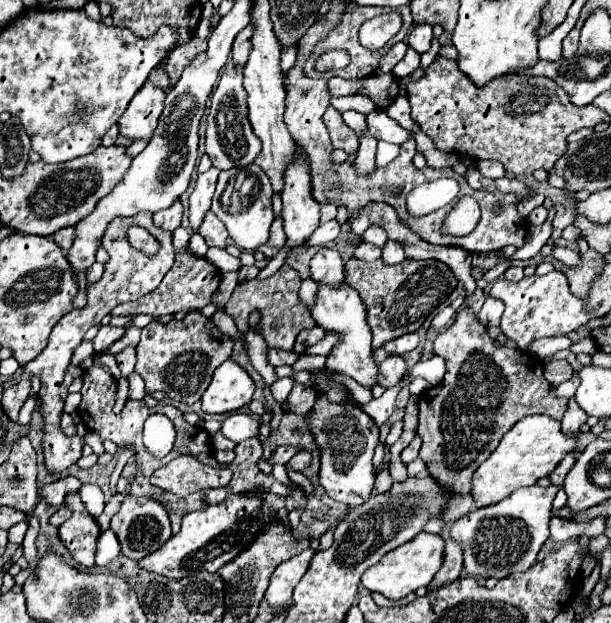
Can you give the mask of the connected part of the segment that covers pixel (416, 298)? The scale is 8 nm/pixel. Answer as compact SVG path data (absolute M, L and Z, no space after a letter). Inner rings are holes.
M349 257L345 263L345 281L351 283L367 307L367 323L373 333L373 349L399 335L417 331L427 315L441 305L457 287L453 271L437 259L405 259L399 265L387 265L383 259L363 261Z

